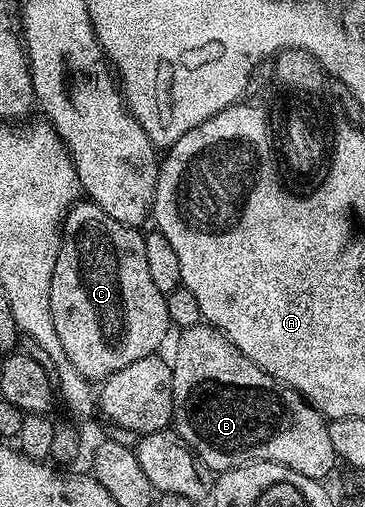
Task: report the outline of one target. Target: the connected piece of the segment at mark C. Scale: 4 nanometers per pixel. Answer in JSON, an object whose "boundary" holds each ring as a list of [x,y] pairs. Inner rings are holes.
{"boundary":[[[90,201],[76,202],[63,218],[57,265],[53,269],[53,285],[49,289],[49,309],[53,313],[53,329],[57,329],[57,337],[61,341],[61,349],[65,349],[69,361],[73,361],[73,369],[81,373],[84,379],[102,381],[108,379],[117,369],[125,369],[125,365],[133,365],[133,361],[141,361],[141,357],[149,357],[160,350],[167,330],[172,330],[173,324],[167,308],[167,297],[164,291],[153,285],[153,277],[149,273],[149,261],[145,261],[145,241],[143,235],[136,228],[126,227],[121,221],[113,221],[109,213],[101,210],[96,203]]]}

